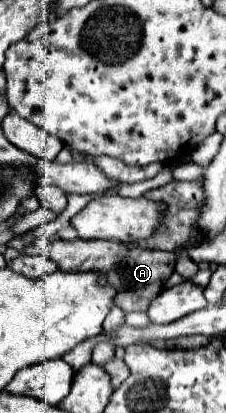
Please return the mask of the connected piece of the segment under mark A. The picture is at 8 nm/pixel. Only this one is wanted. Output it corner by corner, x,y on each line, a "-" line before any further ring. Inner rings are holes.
56,240
48,242
46,254
60,266
60,270
66,272
100,272
106,274
106,282
118,290
114,298
116,306
120,306
124,312
144,312
152,298
156,298
164,282
170,278
176,266
176,254
164,252
164,250
148,250
140,246
126,246
122,242
110,242
110,240

